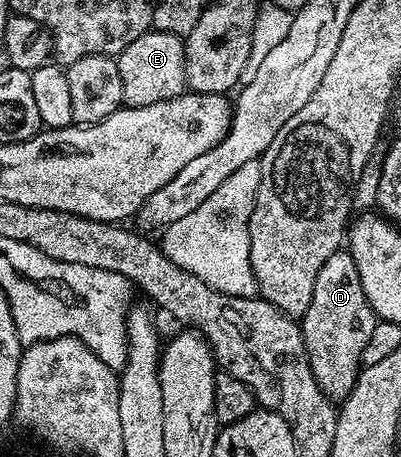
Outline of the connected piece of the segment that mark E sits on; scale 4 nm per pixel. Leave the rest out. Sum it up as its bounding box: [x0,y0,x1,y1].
[116,30,187,108]

